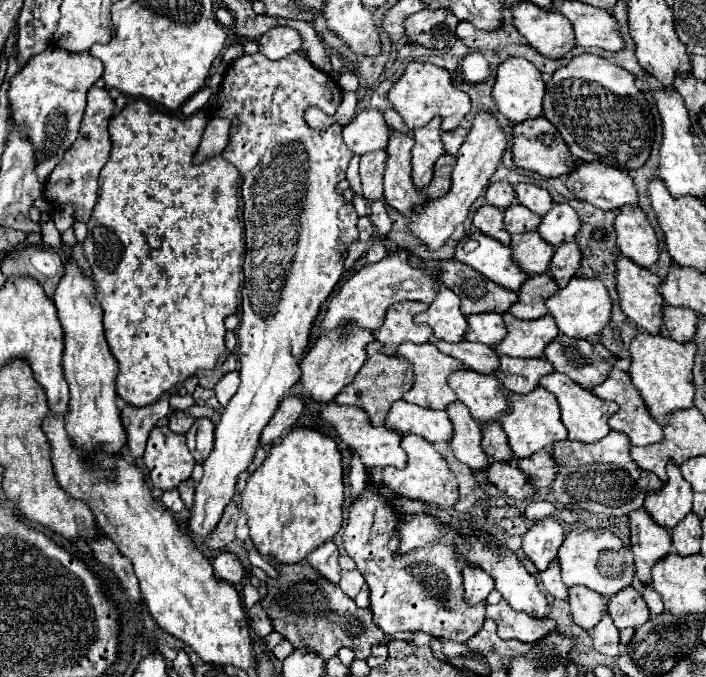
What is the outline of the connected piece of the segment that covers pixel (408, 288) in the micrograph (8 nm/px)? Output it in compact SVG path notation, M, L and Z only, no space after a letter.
M399 250L381 262L367 264L359 272L355 272L349 280L345 280L337 292L331 296L329 306L325 308L323 320L319 324L319 332L337 330L341 326L357 326L365 330L375 330L383 322L383 316L389 306L399 304L403 300L421 300L431 304L435 298L435 280L437 276L429 276L407 264L407 250Z

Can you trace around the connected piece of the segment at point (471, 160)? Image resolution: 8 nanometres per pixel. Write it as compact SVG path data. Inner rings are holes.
M479 112L479 116L475 116L475 120L473 120L469 136L465 138L465 142L459 148L457 164L455 164L455 170L451 172L451 190L443 198L429 200L423 206L419 206L415 210L415 216L407 224L407 230L415 238L419 238L427 246L427 250L433 252L433 250L441 248L451 238L457 224L461 224L467 218L471 204L479 198L481 190L489 184L491 174L499 166L505 146L507 146L507 138L501 132L495 118L489 112Z

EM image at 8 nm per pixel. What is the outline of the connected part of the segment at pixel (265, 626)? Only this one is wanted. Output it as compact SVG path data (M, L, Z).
M257 602L247 610L247 616L251 620L251 628L259 634L259 636L267 636L269 632L273 632L273 620L269 618L269 614L263 610L263 606Z

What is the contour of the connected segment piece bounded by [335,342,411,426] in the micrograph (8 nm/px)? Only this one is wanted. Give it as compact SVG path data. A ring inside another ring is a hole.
M371 342L367 346L367 362L361 366L359 374L355 376L355 380L337 394L335 402L337 404L353 404L359 406L367 412L369 422L373 426L383 426L383 420L387 416L387 408L399 400L403 396L403 392L407 392L407 388L411 388L411 368L407 364L407 360L397 358L397 356L385 356L381 354L381 344L379 342Z

